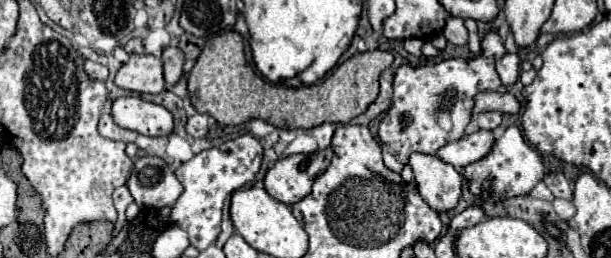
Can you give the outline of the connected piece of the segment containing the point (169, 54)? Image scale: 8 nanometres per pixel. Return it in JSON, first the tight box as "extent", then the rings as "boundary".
{"extent":[162,46,184,88],"boundary":[[[168,46],[162,52],[162,62],[164,62],[164,80],[166,88],[172,88],[178,78],[182,76],[182,66],[184,66],[184,52],[176,46]]]}

